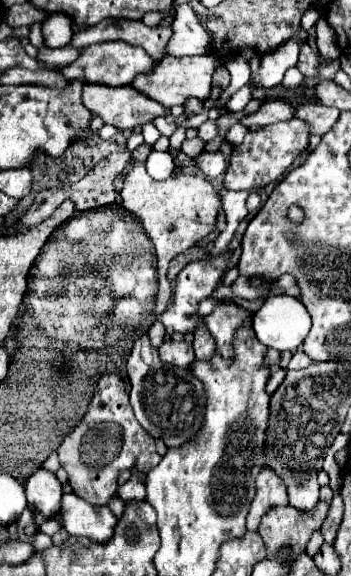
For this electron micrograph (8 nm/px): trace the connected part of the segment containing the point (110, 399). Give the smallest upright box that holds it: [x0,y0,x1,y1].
[58,374,160,506]

